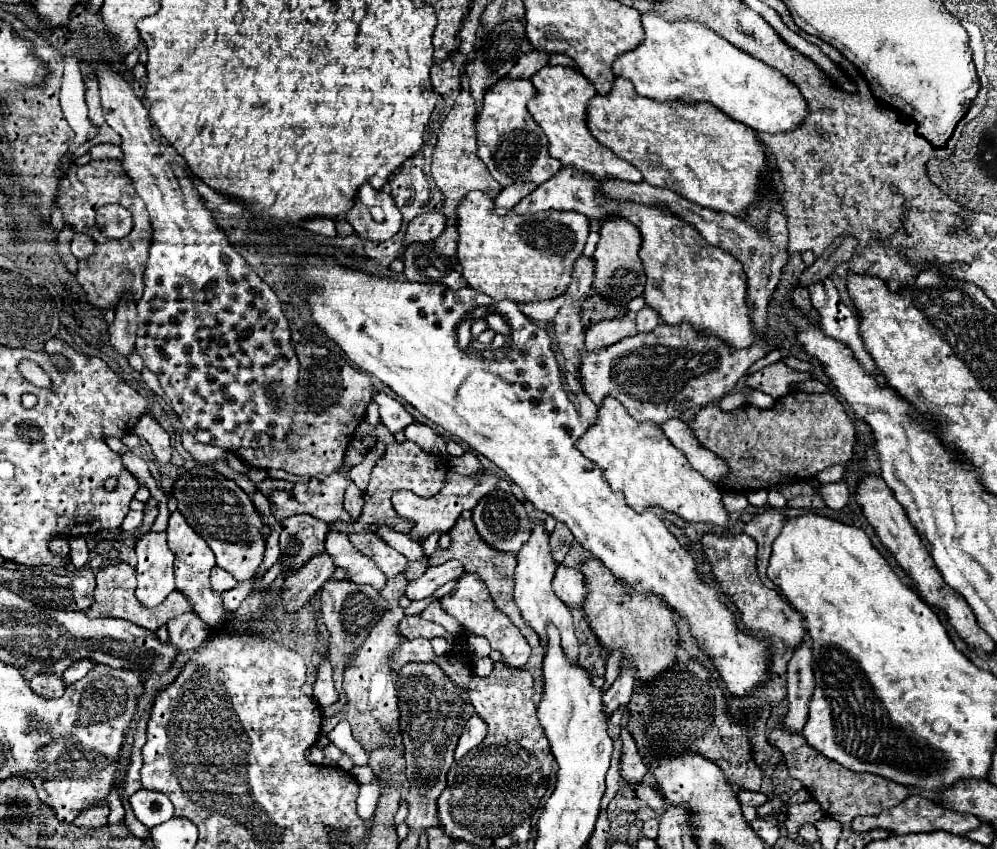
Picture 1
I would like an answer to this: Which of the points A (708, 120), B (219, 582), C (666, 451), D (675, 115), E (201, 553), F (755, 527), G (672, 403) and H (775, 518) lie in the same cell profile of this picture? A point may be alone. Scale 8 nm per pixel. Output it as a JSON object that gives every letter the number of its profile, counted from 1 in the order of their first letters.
{"A":1,"B":2,"C":3,"D":1,"E":4,"F":5,"G":6,"H":5}

